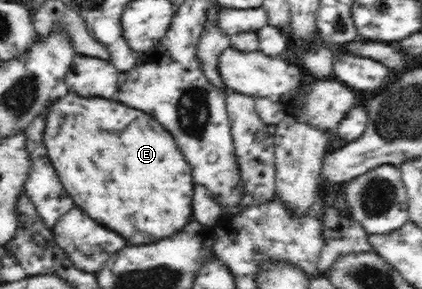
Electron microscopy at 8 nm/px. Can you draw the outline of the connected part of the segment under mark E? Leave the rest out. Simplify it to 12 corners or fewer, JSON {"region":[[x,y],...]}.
{"region":[[73,90],[42,143],[78,208],[156,243],[194,220],[152,115]]}

